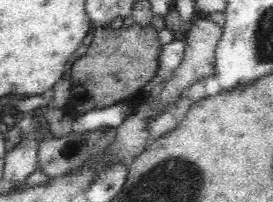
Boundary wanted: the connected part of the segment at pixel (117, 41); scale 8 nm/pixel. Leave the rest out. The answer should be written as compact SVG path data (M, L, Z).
M132 24L116 31L110 25L95 27L92 43L82 58L70 63L70 103L66 110L73 119L128 99L148 84L158 72L161 46L158 32L150 25Z

